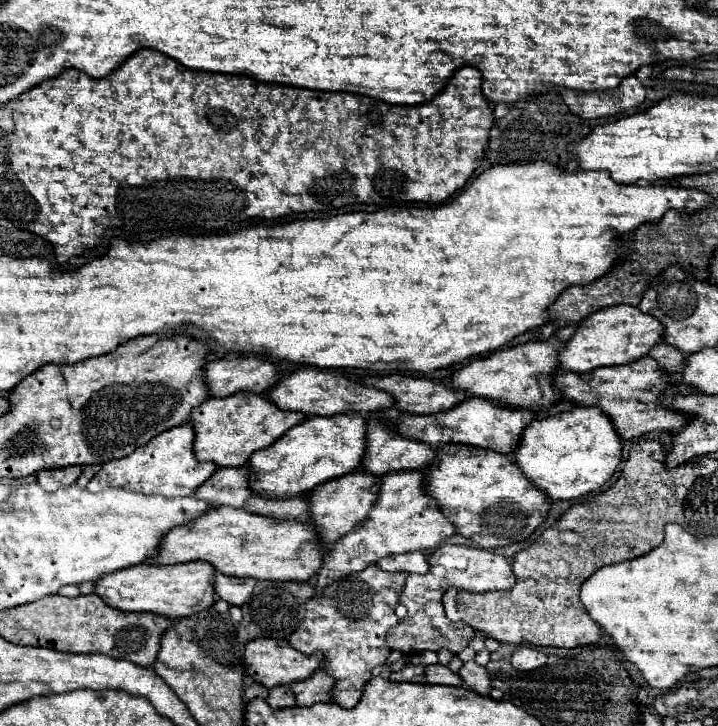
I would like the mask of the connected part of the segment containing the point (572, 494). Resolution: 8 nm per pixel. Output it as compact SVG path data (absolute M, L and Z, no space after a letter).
M575 406L573 410L531 422L513 458L525 476L551 500L575 500L611 480L621 462L621 438L617 438L617 430L609 426L601 410Z

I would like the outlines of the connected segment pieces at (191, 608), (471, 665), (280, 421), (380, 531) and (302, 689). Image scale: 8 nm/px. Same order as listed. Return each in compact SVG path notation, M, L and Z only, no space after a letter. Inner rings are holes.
M187 562L187 564L135 564L113 574L105 574L95 582L95 594L111 608L125 612L157 612L167 618L185 618L203 612L215 602L213 588L215 568L207 562Z
M475 660L463 664L463 668L459 670L459 676L461 680L465 682L465 686L469 690L475 690L477 694L483 694L487 696L489 690L491 690L491 684L489 684L489 674L483 666L479 666Z
M237 392L227 398L209 398L201 406L197 406L197 410L193 410L191 418L191 424L195 428L195 456L199 460L215 462L221 468L241 468L249 462L253 452L271 446L289 428L303 420L303 412L283 412L265 394Z
M407 470L401 474L383 476L379 500L369 512L367 520L345 534L327 554L317 576L317 594L323 594L323 588L331 582L353 572L361 572L385 556L405 554L411 550L433 550L441 544L441 540L447 540L457 532L457 528L445 518L445 514L437 510L437 502L433 502L429 494L421 490L421 472L423 470Z
M315 672L311 678L291 684L295 698L297 698L297 706L311 706L317 702L331 702L333 700L333 690L335 686L335 678L321 672Z

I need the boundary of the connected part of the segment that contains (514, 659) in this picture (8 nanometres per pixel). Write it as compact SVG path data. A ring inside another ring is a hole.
M517 648L511 656L511 664L513 668L521 670L521 672L529 672L529 670L535 670L539 666L543 666L547 662L547 656L539 650L533 650L533 648Z

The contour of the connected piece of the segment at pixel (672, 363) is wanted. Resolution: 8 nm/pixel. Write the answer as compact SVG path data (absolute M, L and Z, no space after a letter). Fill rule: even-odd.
M667 342L657 344L657 346L649 352L649 356L655 358L655 360L659 362L659 366L665 368L665 370L675 370L675 368L679 368L679 366L685 362L685 358L687 358L685 352L677 350L675 346L671 346L671 344L667 344Z

